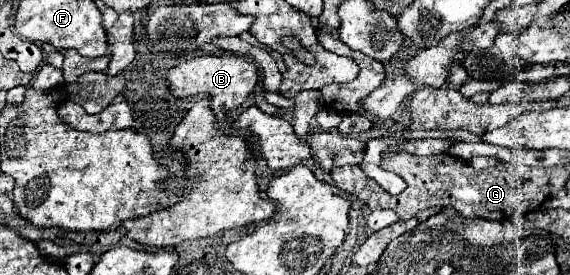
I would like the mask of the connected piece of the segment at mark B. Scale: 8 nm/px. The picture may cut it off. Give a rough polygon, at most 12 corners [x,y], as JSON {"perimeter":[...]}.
{"perimeter":[[193,57],[169,69],[175,99],[207,95],[213,113],[257,85],[247,57]]}

